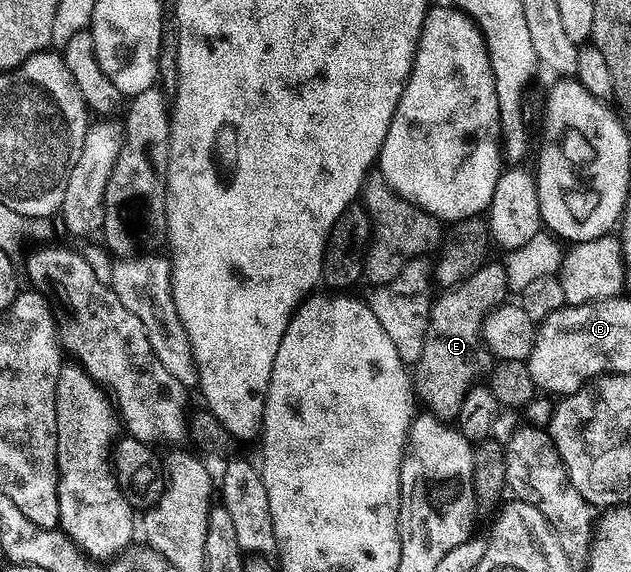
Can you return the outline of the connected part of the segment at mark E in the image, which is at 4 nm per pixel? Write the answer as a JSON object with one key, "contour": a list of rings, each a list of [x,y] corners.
{"contour":[[[487,261],[461,282],[455,282],[442,296],[435,298],[430,307],[429,333],[422,359],[412,371],[412,386],[419,400],[431,403],[433,410],[442,417],[457,416],[470,388],[479,382],[478,375],[485,376],[492,367],[492,354],[482,336],[482,327],[491,314],[507,302],[506,293],[511,290],[506,268],[501,262]]]}

